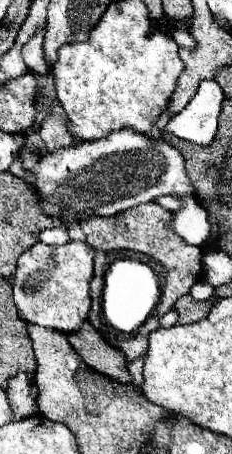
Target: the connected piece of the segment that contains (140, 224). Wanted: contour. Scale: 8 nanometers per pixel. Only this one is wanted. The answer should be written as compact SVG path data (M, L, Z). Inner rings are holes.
M141 204L135 206L127 212L109 216L109 218L89 218L85 222L81 222L81 230L87 236L87 244L91 248L95 248L95 274L91 280L91 310L89 310L89 322L93 324L93 328L105 338L109 340L109 344L117 350L121 350L127 358L127 362L133 362L133 358L139 358L147 352L147 336L159 326L157 318L161 314L165 314L173 302L181 296L187 294L189 288L201 278L201 248L199 246L191 246L187 244L181 236L177 236L169 226L169 212L165 208L161 208L159 204ZM115 258L137 258L145 264L149 264L155 274L161 280L161 300L157 304L159 312L155 312L153 318L149 318L149 324L141 326L141 330L137 330L137 334L133 338L125 338L125 334L117 334L117 330L109 330L109 326L105 326L105 318L101 318L101 278L109 266L109 262L113 262Z

